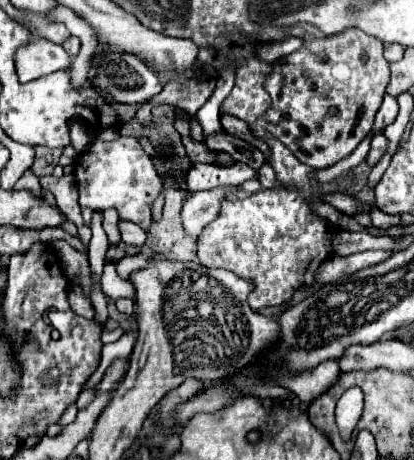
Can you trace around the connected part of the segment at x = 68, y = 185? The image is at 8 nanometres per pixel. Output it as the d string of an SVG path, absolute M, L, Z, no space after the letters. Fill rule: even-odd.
M49 175L49 177L41 177L39 183L45 191L49 191L55 197L57 207L67 215L67 219L77 225L79 239L87 247L89 239L91 239L91 229L85 227L85 223L81 219L81 207L79 207L79 201L77 201L79 193L77 193L77 183L75 183L73 175L63 175L61 179L55 179L55 177Z

